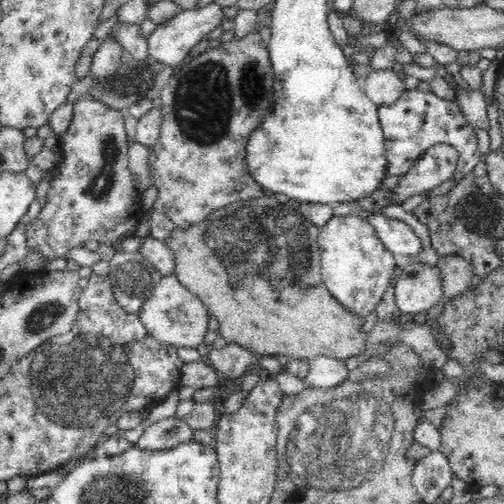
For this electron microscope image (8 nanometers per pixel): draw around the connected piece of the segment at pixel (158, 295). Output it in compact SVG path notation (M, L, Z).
M176 274L165 276L162 282L158 282L158 286L152 290L152 296L144 302L138 314L152 339L179 348L198 348L204 343L204 336L210 324L208 305L196 293L190 291Z

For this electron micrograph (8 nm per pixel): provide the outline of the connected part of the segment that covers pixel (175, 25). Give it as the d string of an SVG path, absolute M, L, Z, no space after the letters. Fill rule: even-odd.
M215 2L201 8L194 7L182 10L168 22L160 24L156 30L148 35L149 55L155 60L172 67L180 65L184 58L188 59L188 53L192 50L192 46L202 42L212 30L220 28L222 22L224 22L224 6Z

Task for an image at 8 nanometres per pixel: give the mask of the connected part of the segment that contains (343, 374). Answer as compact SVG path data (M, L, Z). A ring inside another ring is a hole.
M316 356L308 361L309 370L304 381L310 388L330 390L344 384L348 378L349 370L346 365L335 358Z

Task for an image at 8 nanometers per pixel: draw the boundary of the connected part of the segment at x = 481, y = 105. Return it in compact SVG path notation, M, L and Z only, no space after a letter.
M450 72L444 76L444 80L454 90L455 101L459 104L462 113L471 123L471 126L488 131L490 129L490 120L488 120L488 114L486 113L488 108L486 106L489 104L486 104L484 94L478 90L468 90L468 88L460 86Z

